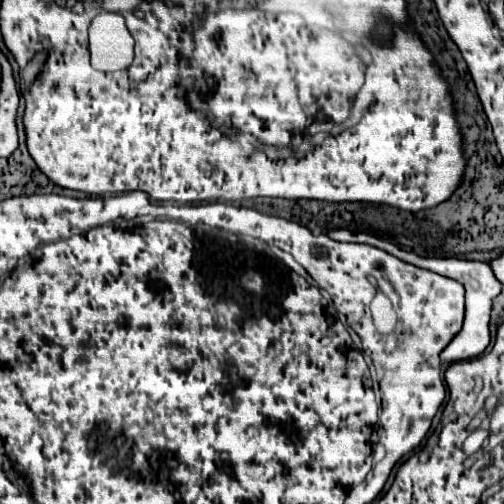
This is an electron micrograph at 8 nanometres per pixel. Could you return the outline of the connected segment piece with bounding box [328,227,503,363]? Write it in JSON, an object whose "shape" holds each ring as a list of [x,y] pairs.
{"shape":[[[331,229],[328,231],[329,237],[335,239],[335,241],[351,241],[351,243],[367,243],[367,245],[373,245],[373,247],[379,247],[395,257],[399,257],[401,261],[405,263],[411,263],[411,265],[417,265],[417,267],[423,267],[423,269],[429,269],[429,271],[435,271],[439,275],[445,275],[449,279],[455,279],[459,281],[463,287],[465,287],[465,321],[463,321],[463,327],[461,331],[453,337],[453,341],[441,351],[441,359],[447,361],[447,363],[453,363],[453,361],[463,361],[463,359],[473,359],[473,357],[479,357],[487,345],[489,345],[489,315],[491,315],[491,301],[493,297],[497,297],[503,289],[503,285],[497,281],[497,277],[493,277],[493,269],[489,269],[489,263],[483,263],[483,261],[463,261],[463,259],[455,259],[455,257],[419,257],[411,251],[403,251],[399,247],[395,247],[393,243],[389,243],[387,239],[379,237],[379,235],[368,231],[352,231],[350,229]]]}

